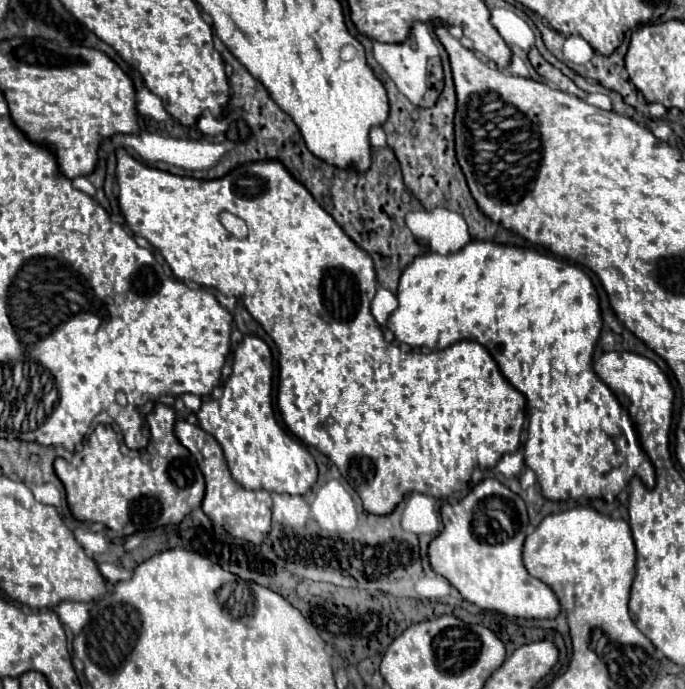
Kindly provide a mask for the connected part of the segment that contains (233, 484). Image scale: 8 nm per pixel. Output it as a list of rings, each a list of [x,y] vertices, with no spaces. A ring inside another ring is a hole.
[[[178,420],[174,426],[174,434],[190,450],[190,454],[196,458],[204,478],[206,478],[206,496],[202,502],[202,510],[206,516],[210,516],[212,522],[220,524],[230,536],[242,538],[254,544],[260,544],[262,538],[270,532],[270,508],[272,508],[272,498],[268,490],[246,490],[242,488],[230,474],[222,448],[216,442],[214,436],[204,432],[198,424],[190,424],[186,420]]]

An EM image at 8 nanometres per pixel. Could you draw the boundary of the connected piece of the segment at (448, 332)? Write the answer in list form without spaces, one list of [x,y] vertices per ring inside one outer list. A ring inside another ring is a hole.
[[[472,240],[448,256],[426,254],[414,258],[400,276],[396,296],[398,308],[390,314],[388,328],[398,342],[444,350],[460,342],[460,336],[476,340],[492,354],[504,378],[526,396],[528,440],[524,444],[524,462],[536,472],[544,498],[578,500],[586,496],[612,502],[636,472],[648,490],[654,488],[654,468],[640,448],[630,416],[592,370],[592,354],[602,318],[598,292],[582,268],[554,256],[538,254],[536,250]]]

